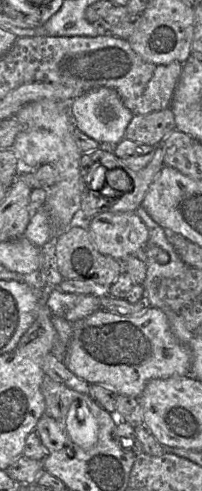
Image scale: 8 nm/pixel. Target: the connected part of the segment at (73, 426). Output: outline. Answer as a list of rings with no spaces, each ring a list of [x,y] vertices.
[[[74,401],[67,412],[67,431],[72,441],[81,447],[90,447],[97,442],[97,424],[86,404]]]

